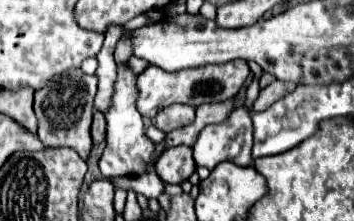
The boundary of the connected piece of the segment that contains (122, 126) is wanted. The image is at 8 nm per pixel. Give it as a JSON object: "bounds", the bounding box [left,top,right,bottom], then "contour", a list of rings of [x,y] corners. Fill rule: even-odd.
{"bounds":[99,65,157,177],"contour":[[[127,65],[117,67],[117,93],[113,97],[113,105],[107,117],[107,147],[103,157],[99,159],[99,169],[103,177],[141,177],[145,175],[157,161],[155,143],[145,135],[143,117],[137,113],[133,101],[137,93],[133,93],[135,75],[127,69]]]}

